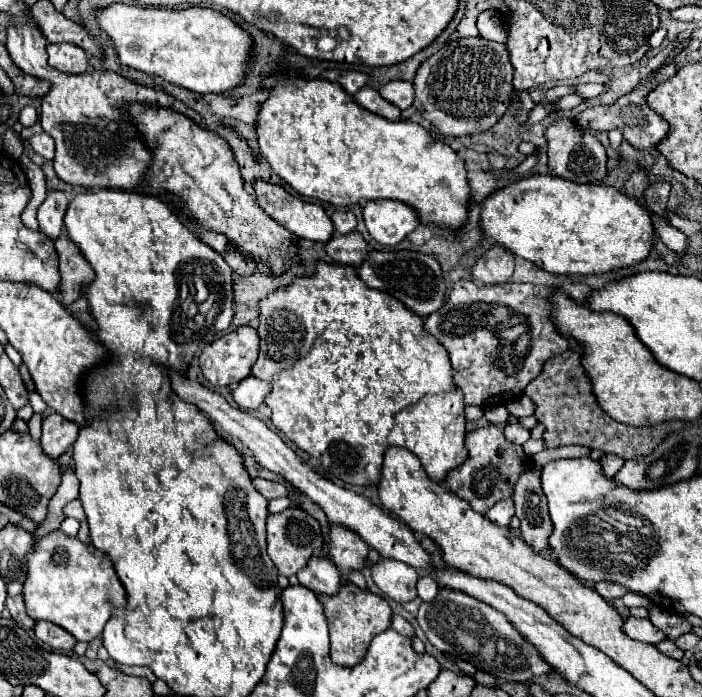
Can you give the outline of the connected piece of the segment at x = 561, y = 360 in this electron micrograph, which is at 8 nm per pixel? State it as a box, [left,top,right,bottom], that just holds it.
[524,349,685,461]

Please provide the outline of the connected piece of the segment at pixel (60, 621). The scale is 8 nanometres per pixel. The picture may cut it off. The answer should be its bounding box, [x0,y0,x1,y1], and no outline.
[22,529,126,643]

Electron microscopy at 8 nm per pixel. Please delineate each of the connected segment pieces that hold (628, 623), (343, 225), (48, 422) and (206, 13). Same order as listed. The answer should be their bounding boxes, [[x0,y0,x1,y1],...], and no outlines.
[[622,617,666,643],[332,211,356,233],[40,413,80,459],[96,3,252,93]]

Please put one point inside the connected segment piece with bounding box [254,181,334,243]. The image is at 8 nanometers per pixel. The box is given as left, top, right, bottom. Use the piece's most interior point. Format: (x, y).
(307, 220)

